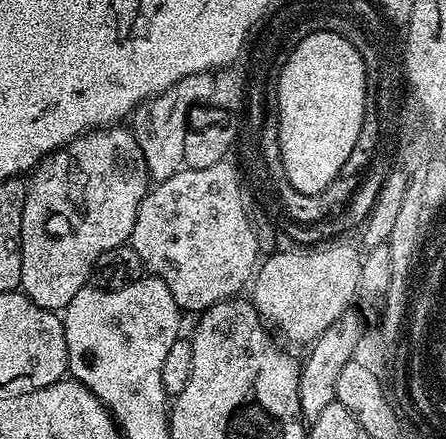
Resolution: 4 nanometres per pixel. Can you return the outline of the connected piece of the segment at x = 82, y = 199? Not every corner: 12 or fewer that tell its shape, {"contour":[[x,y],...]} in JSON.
{"contour":[[117,124],[26,182],[19,289],[63,311],[146,193]]}

